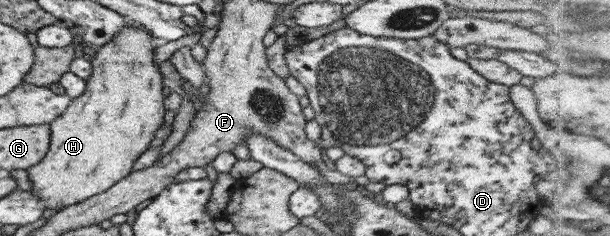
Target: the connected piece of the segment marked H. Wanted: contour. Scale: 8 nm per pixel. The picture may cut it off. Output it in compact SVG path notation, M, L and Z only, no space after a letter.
M131 18L125 19L129 25L108 44L100 46L92 58L90 64L93 71L86 81L84 94L72 99L64 114L50 123L51 141L45 157L27 170L32 182L31 193L45 202L46 209L78 204L95 194L106 192L126 178L133 171L135 160L149 148L156 129L164 122L166 108L162 88L165 84L159 71L160 64L155 64L152 56L154 36L143 26L132 22Z

